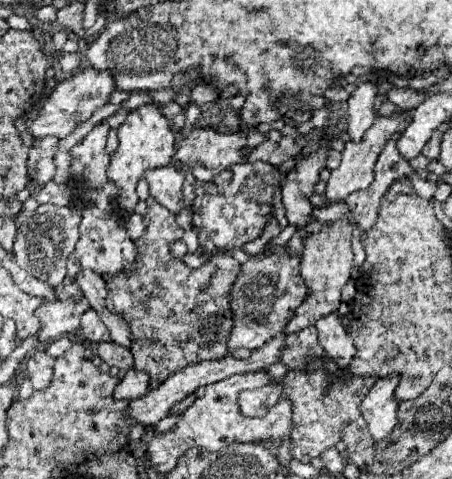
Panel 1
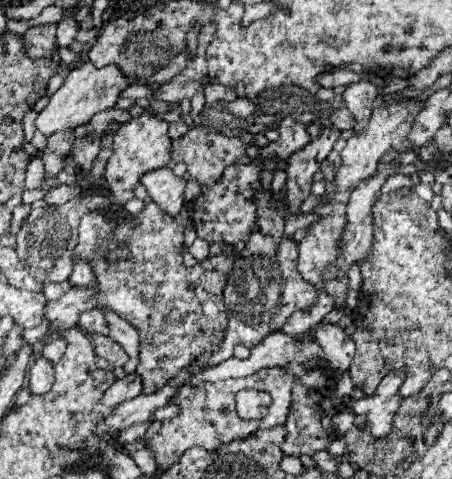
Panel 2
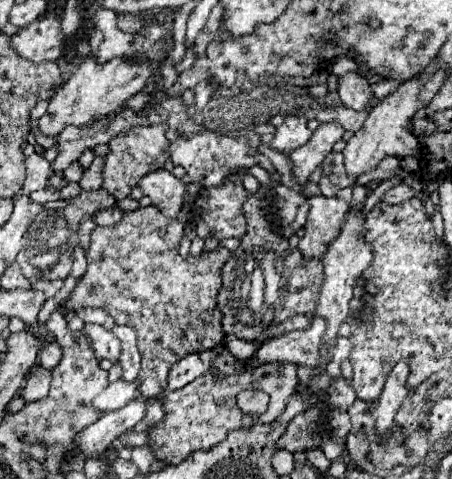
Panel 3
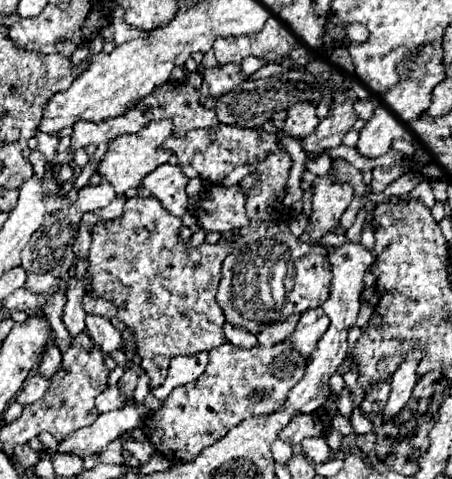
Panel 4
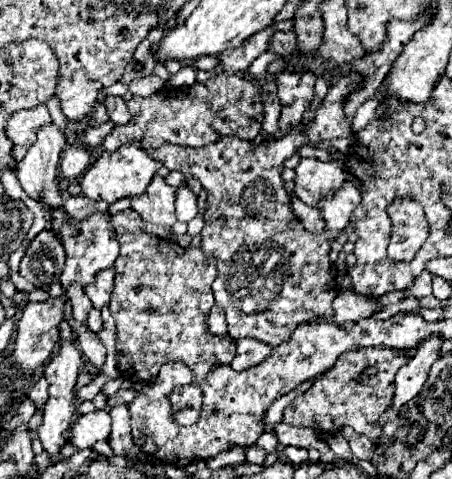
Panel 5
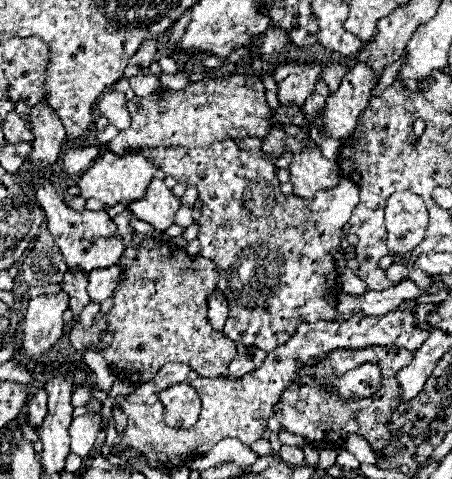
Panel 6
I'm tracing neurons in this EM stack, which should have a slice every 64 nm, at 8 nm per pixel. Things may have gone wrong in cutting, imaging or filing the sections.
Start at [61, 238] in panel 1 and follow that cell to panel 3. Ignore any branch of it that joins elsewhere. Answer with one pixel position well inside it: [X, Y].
[46, 254]

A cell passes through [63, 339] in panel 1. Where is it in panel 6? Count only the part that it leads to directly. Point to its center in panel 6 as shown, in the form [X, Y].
[37, 412]

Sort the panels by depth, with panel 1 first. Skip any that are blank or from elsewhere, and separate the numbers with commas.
1, 2, 3, 4, 5, 6

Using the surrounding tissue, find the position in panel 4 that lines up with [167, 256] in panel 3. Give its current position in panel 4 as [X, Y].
[171, 252]

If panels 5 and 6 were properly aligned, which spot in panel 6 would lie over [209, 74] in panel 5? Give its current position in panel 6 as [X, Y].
[209, 74]

